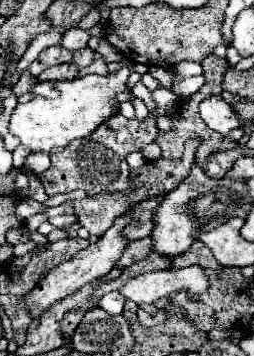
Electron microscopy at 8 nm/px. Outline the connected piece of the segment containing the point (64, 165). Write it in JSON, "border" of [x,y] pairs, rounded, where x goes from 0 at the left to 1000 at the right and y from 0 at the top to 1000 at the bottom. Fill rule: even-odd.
{"border":[[[472,315],[449,320],[433,337],[394,348],[354,382],[323,393],[291,393],[276,410],[205,433],[205,466],[154,492],[189,551],[331,534],[346,551],[386,551],[402,539],[480,539],[520,534],[520,511],[504,500],[504,461],[496,438],[512,427],[559,421],[575,393],[598,399],[622,376],[614,331],[583,326],[567,337],[504,337]]]}

